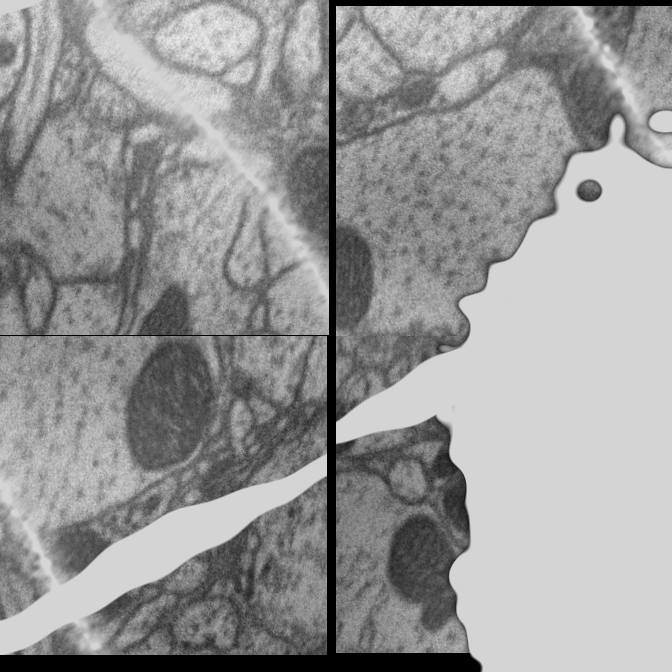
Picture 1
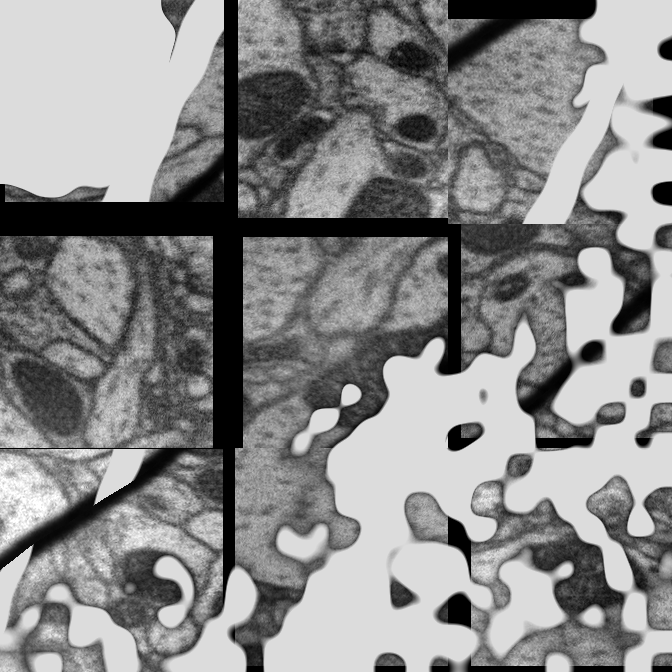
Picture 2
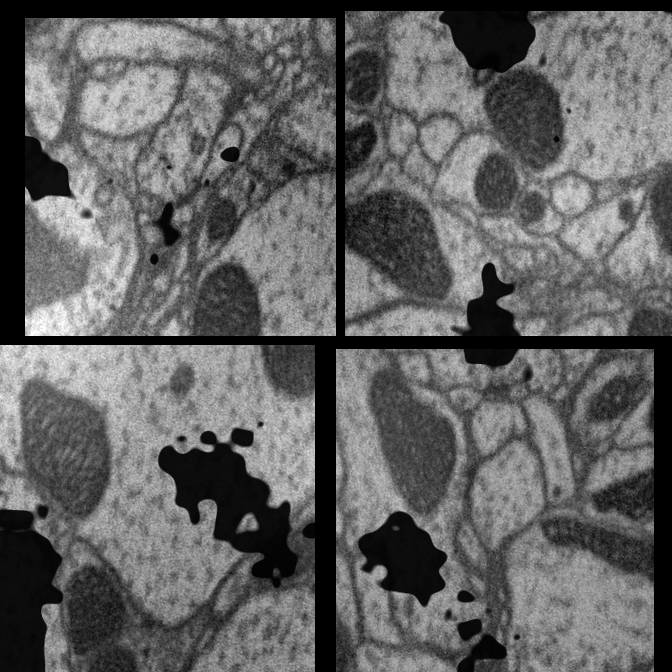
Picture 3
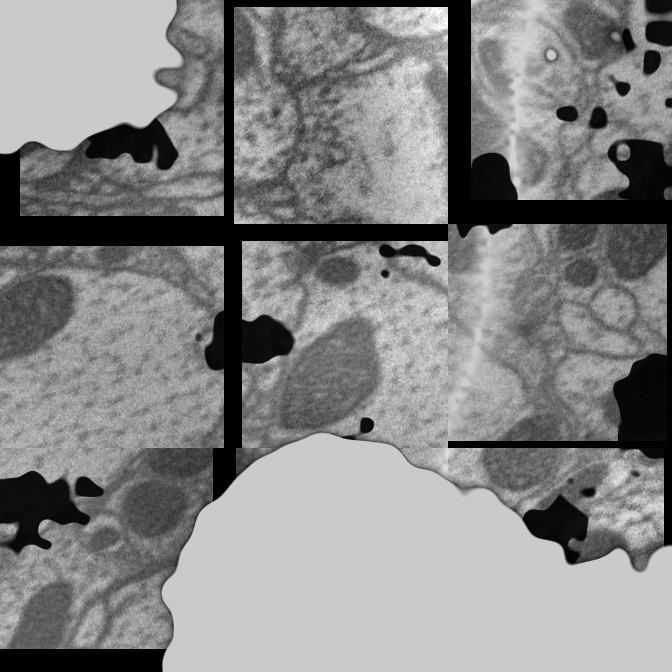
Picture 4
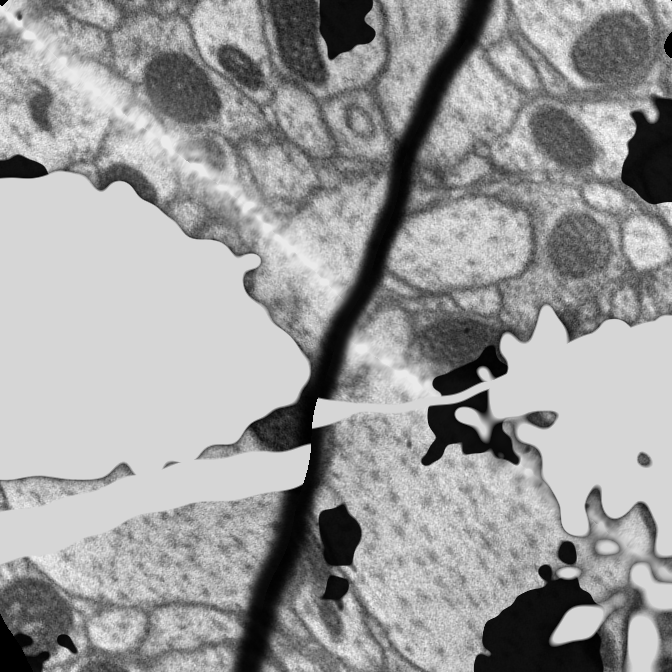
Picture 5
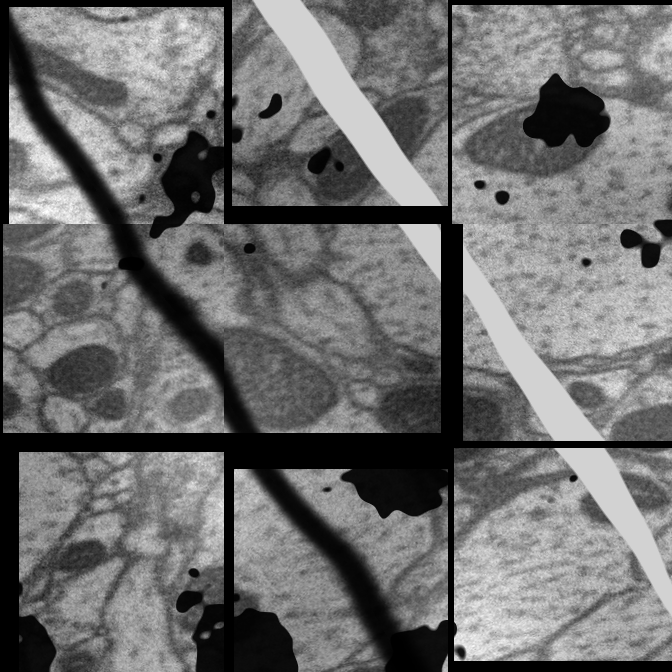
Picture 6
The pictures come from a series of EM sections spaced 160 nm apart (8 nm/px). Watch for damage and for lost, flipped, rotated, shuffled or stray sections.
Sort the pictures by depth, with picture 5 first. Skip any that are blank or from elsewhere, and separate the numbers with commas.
5, 6, 2, 1, 3, 4

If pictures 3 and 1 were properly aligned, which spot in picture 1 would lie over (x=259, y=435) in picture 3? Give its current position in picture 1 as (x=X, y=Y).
(x=402, y=207)

